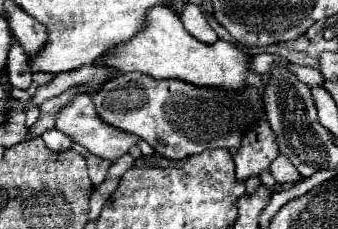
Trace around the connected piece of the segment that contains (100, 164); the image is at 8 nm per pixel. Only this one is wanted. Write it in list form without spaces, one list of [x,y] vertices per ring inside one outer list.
[[[74,144],[74,146],[72,146],[72,150],[76,150],[78,154],[82,154],[82,156],[86,158],[90,180],[92,180],[92,184],[94,184],[94,186],[100,186],[100,184],[104,182],[106,172],[108,172],[108,168],[110,168],[110,164],[112,164],[112,162],[108,162],[108,160],[104,160],[104,158],[100,158],[100,156],[92,154],[92,152],[88,152],[88,150],[86,150],[84,146],[80,146],[80,144]]]

